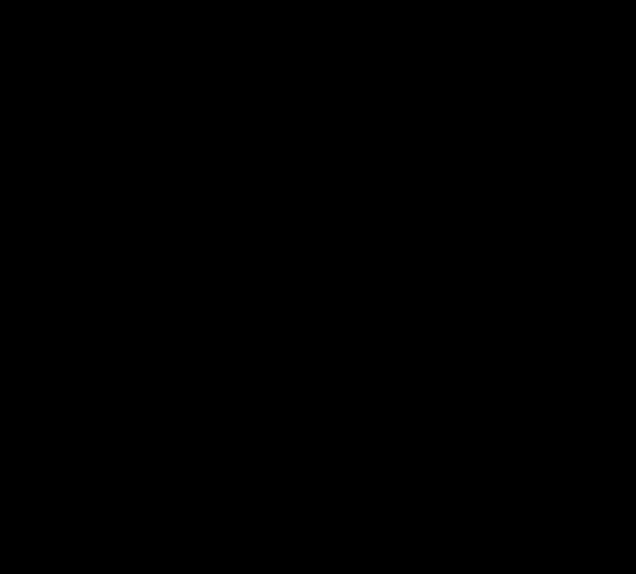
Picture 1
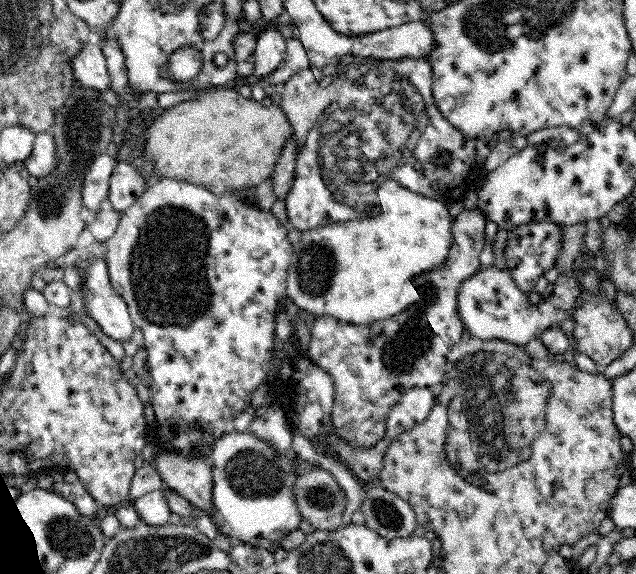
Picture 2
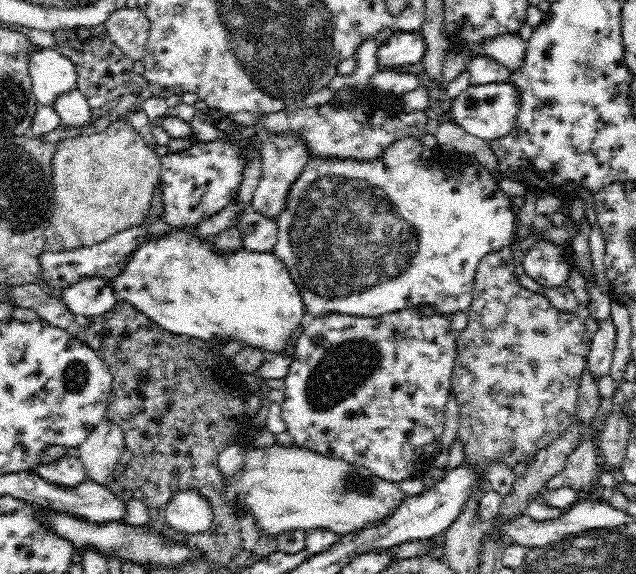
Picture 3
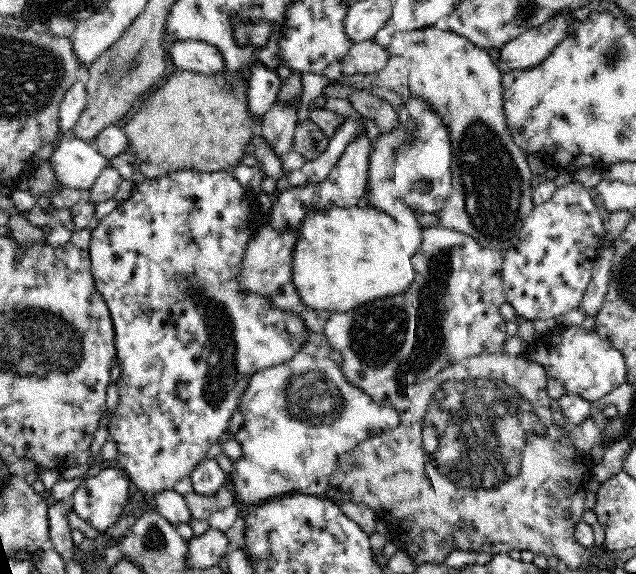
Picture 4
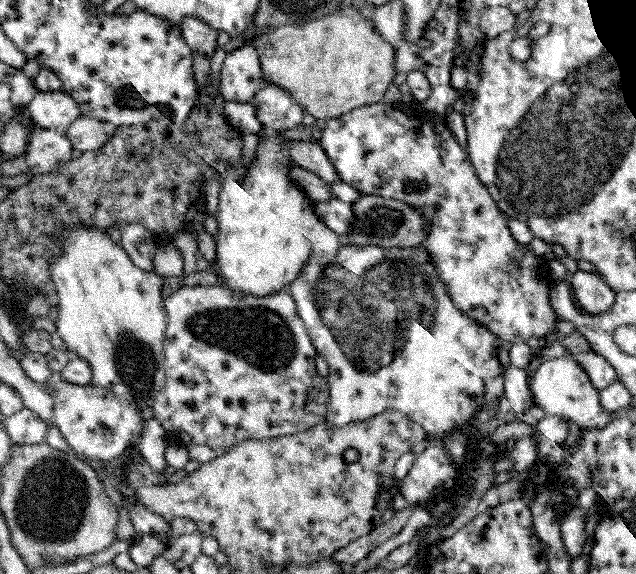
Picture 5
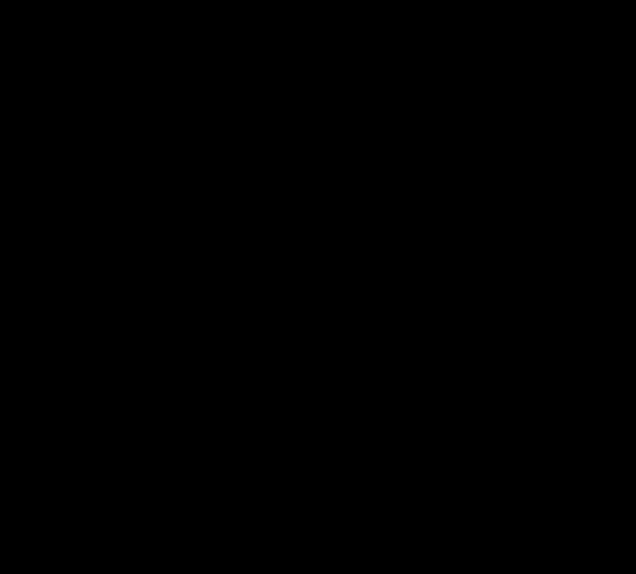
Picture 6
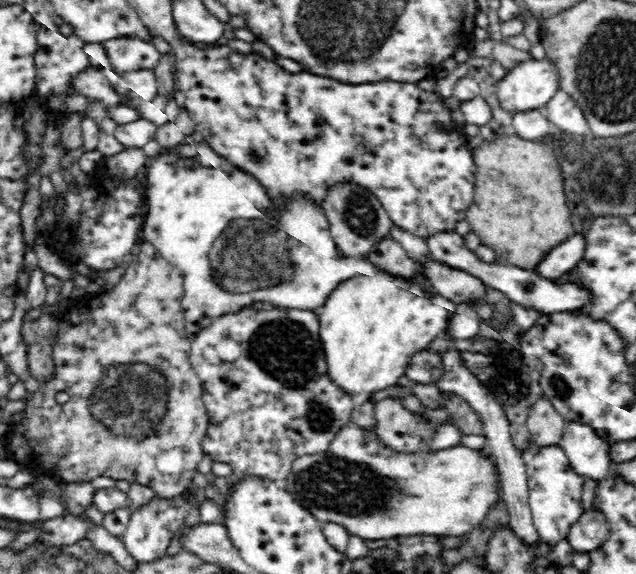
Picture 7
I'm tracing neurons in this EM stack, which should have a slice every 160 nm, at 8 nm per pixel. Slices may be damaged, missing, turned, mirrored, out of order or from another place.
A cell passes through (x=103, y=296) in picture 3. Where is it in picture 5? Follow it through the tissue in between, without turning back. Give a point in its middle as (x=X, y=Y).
(x=240, y=76)

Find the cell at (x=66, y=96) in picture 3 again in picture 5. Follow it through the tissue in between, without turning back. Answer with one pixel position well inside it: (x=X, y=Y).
(x=389, y=20)

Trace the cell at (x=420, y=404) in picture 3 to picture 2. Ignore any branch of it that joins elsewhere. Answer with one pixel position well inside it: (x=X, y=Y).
(x=371, y=365)

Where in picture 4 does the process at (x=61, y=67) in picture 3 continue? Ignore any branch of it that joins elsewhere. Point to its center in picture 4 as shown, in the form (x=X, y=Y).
(x=76, y=163)

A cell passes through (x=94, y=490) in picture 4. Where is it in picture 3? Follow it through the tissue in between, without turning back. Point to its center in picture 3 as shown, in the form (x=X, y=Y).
(x=400, y=50)

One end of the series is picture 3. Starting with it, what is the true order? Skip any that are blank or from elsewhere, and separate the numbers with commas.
3, 5, 7, 4, 2

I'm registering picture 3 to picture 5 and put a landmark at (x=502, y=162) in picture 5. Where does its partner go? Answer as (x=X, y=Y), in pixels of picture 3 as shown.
(x=260, y=74)

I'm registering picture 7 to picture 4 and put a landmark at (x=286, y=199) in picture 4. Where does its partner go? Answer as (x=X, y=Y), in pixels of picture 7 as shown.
(x=412, y=280)

